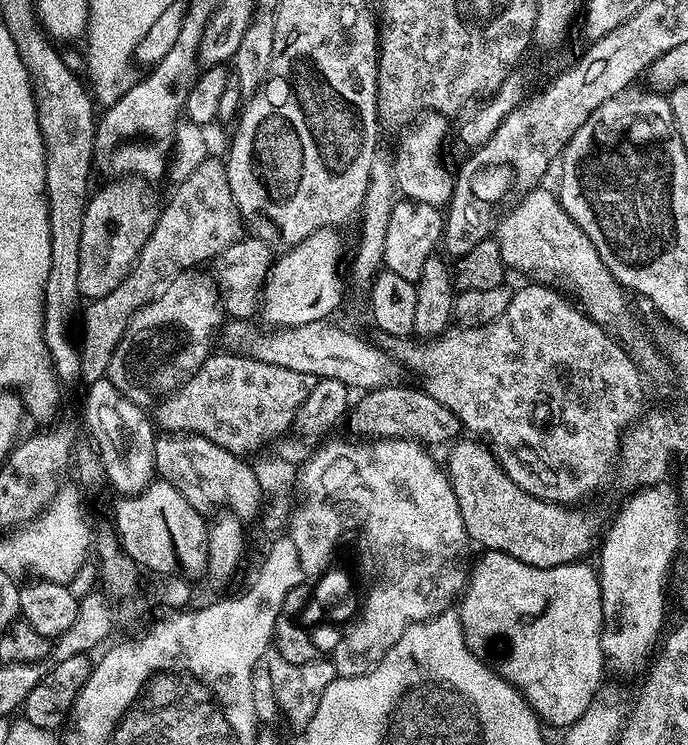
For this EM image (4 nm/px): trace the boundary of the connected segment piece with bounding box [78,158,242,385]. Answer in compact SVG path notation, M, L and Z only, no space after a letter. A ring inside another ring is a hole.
M207 158L201 162L196 170L184 181L177 183L172 189L172 197L168 200L168 205L159 209L156 225L138 258L132 264L131 272L106 294L97 300L87 301L82 308L82 319L78 324L78 349L80 351L80 371L79 379L85 385L93 384L96 380L107 377L110 358L130 322L130 318L142 306L146 306L152 301L152 297L157 290L163 289L169 282L183 277L187 268L192 268L195 264L204 264L215 261L216 257L222 254L230 245L241 239L240 223L242 217L236 208L236 203L232 197L232 191L228 188L228 170L223 163L220 164L213 158Z

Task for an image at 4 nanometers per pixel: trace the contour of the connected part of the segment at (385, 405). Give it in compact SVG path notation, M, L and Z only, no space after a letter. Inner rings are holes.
M373 388L365 391L360 401L353 403L346 413L346 425L356 438L381 440L414 440L421 446L455 441L462 429L458 418L434 399L428 391L419 388Z

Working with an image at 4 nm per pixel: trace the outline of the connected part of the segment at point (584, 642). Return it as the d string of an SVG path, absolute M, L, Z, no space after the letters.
M485 551L483 555L477 564L475 561L471 565L468 582L458 604L469 647L478 654L489 652L496 659L494 664L499 675L521 692L525 702L545 725L567 729L586 714L586 706L590 706L594 694L605 683L604 618L597 569L584 564L588 562L535 568L526 562L518 562L518 558L510 558L510 554Z

